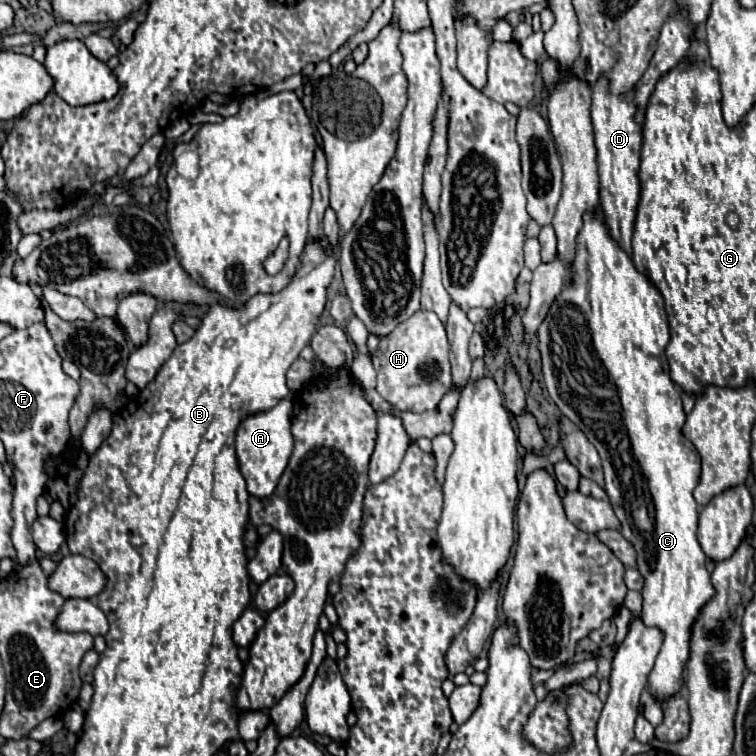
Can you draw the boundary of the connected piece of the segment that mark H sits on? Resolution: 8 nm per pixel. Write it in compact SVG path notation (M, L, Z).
M416 312L392 334L382 338L372 362L378 372L378 394L402 412L434 410L450 388L446 330L434 312Z

